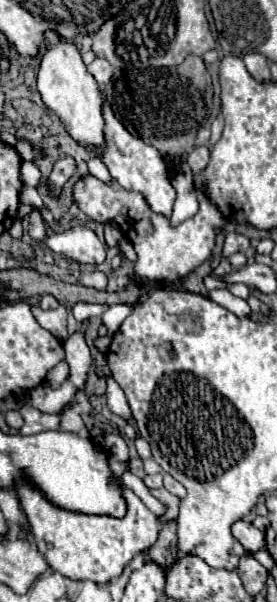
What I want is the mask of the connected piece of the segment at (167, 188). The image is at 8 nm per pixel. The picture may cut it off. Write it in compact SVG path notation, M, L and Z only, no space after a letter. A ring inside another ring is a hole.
M102 95L102 99L104 99L104 105L102 105L102 113L104 113L104 145L92 147L92 153L100 155L100 161L108 167L110 175L124 189L142 193L144 199L148 201L148 205L152 207L152 211L170 217L172 215L174 197L176 197L176 191L174 191L174 187L170 183L170 165L166 163L166 159L162 157L160 151L156 151L154 147L146 145L140 137L130 135L126 131L126 127L114 117L112 107L106 101L104 95Z

